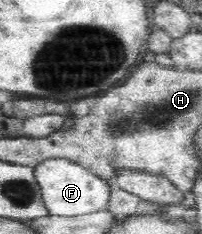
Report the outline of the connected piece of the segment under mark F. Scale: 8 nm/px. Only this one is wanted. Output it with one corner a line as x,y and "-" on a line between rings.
45,160
35,167
35,176
41,189
43,202
51,215
68,217
105,210
113,191
110,182
69,160

